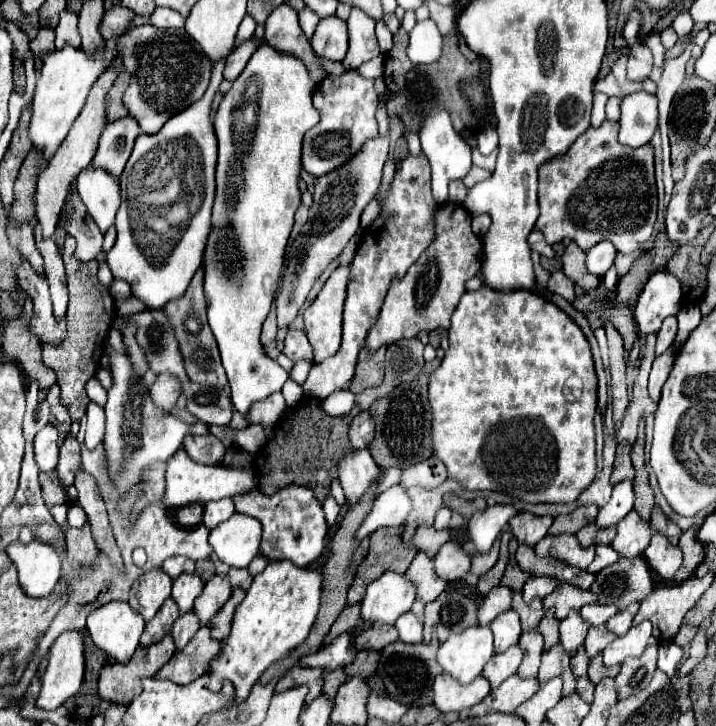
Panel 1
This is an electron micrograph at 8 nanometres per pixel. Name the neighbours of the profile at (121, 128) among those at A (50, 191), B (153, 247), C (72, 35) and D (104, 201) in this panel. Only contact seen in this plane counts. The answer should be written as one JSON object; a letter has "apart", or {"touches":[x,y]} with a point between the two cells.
{"A":{"touches":[97,144]},"B":{"touches":[130,156]},"C":"apart","D":{"touches":[106,172]}}

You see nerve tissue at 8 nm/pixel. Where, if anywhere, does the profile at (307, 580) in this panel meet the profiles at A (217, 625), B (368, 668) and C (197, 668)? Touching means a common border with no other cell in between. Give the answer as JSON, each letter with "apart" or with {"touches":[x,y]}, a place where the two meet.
{"A":{"touches":[234,615]},"B":"apart","C":{"touches":[216,656]}}

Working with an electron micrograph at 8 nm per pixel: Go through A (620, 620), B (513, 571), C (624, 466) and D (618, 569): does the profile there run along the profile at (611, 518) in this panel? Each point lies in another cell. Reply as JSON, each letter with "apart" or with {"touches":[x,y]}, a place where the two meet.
{"A":"apart","B":"apart","C":{"touches":[622,481]},"D":"apart"}

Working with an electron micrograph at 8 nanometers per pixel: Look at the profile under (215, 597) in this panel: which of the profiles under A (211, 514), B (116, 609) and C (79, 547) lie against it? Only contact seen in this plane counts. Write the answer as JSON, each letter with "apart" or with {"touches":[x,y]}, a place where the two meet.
{"A":"apart","B":"apart","C":"apart"}

